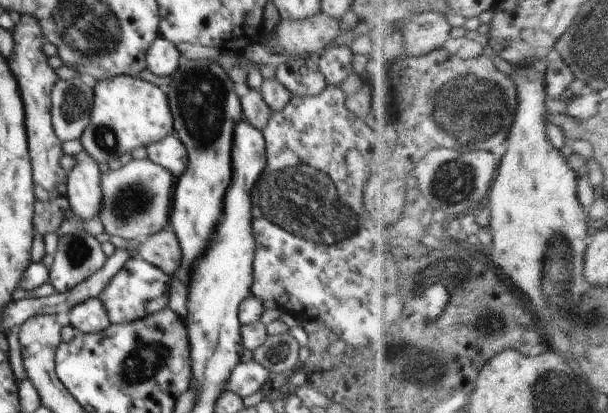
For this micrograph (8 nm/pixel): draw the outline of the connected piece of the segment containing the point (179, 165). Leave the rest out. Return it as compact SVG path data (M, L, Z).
M169 135L159 142L146 147L148 159L165 170L169 170L175 180L187 170L188 152L177 136Z

